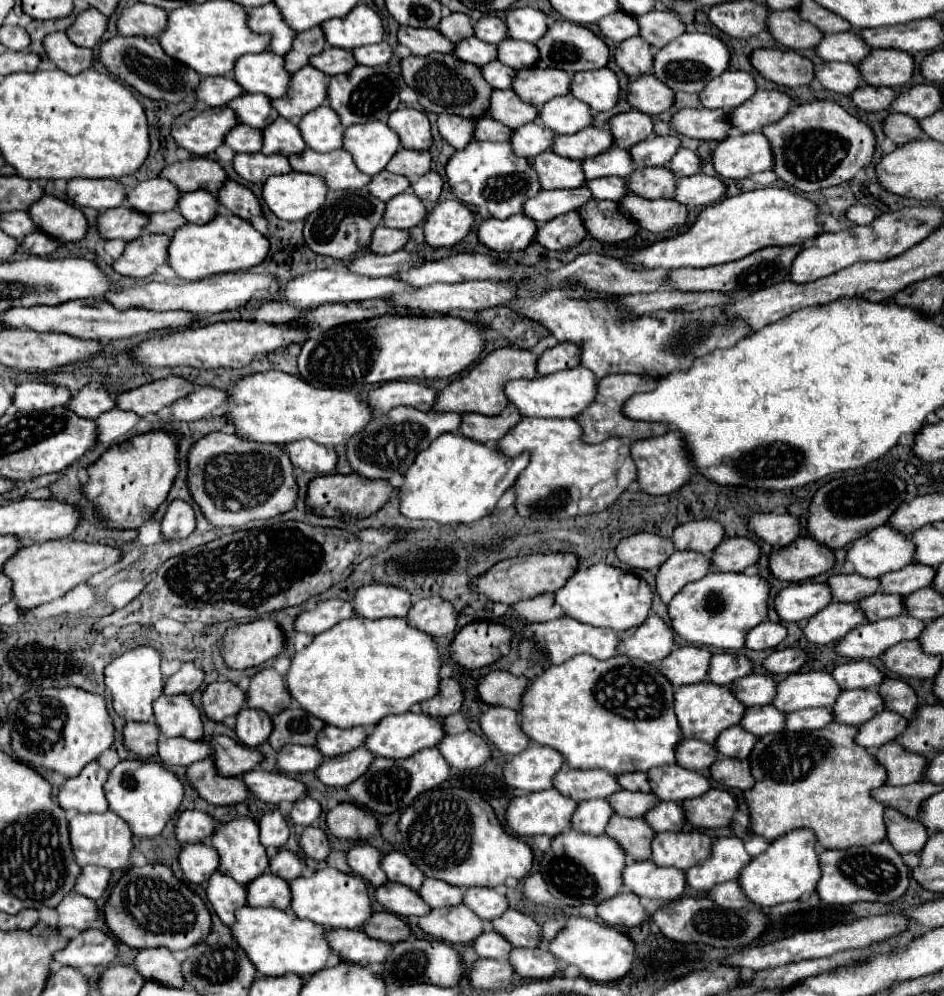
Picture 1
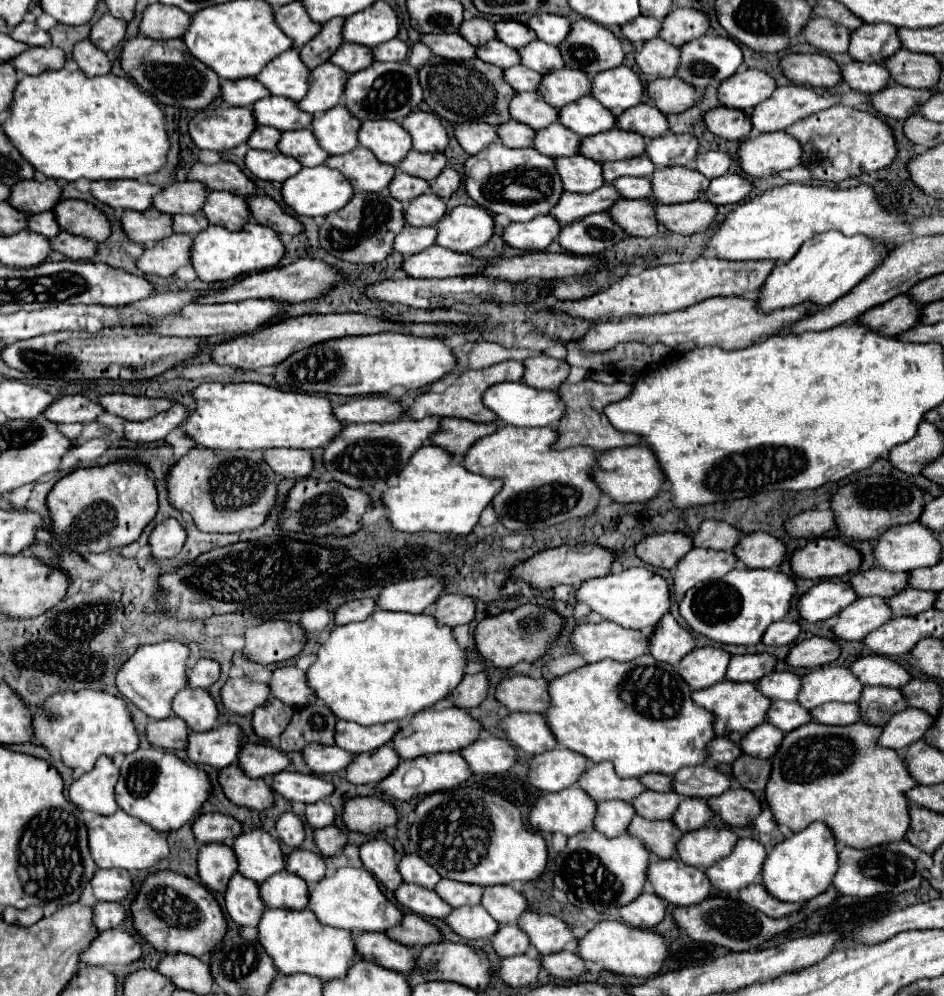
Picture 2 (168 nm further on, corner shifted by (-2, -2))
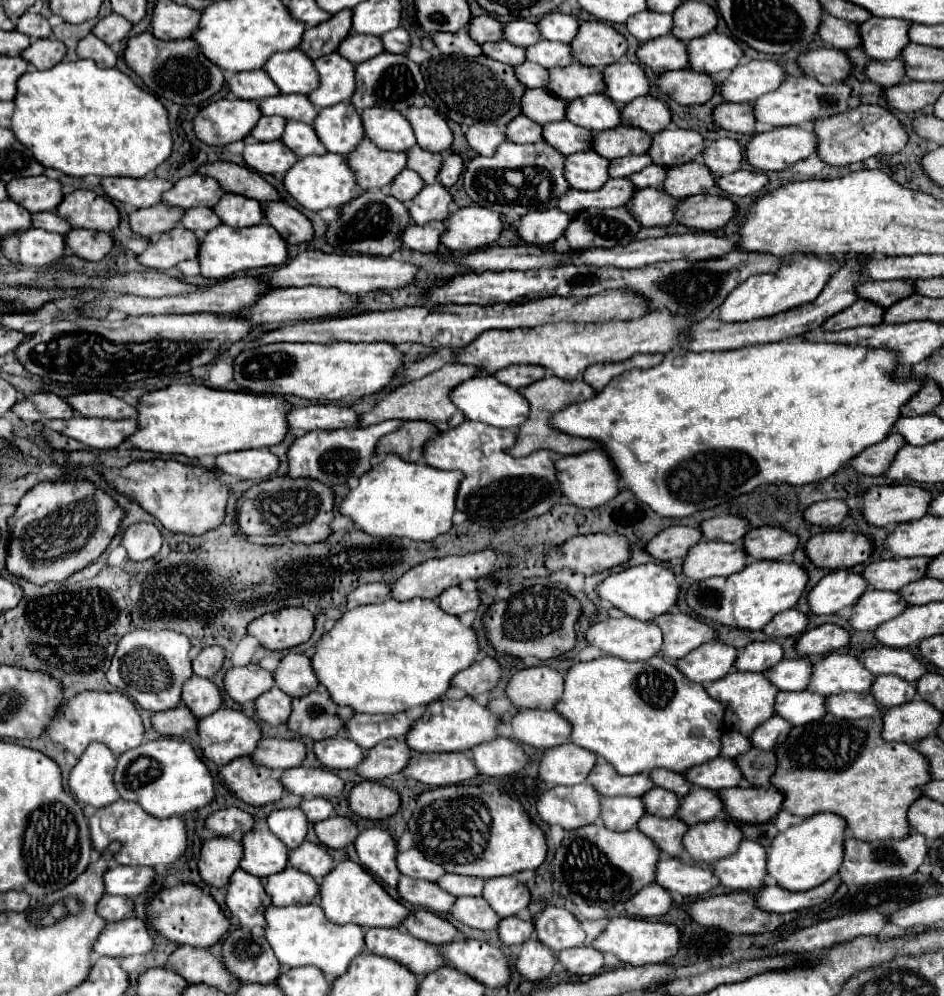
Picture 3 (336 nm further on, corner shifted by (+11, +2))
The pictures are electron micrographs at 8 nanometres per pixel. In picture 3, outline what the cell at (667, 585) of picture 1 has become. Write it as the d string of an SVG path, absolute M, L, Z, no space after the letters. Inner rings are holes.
M701 540L683 562L685 576L693 580L705 580L711 576L731 576L741 572L747 564L747 552L743 548L743 540L739 542L709 542Z

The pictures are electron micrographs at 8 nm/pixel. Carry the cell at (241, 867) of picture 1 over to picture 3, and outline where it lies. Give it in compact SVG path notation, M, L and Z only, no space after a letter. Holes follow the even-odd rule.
M253 830L243 838L245 856L241 868L247 872L281 872L289 864L287 846L269 830Z

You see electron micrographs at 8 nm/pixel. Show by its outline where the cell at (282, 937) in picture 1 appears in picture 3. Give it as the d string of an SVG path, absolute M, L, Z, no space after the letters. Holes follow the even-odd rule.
M271 906L265 912L267 940L273 944L275 956L283 966L317 966L331 980L343 976L355 956L365 950L365 928L357 924L333 924L321 906Z

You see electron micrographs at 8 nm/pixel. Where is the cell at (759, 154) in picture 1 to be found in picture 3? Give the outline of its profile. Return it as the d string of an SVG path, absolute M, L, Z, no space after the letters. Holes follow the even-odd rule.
M783 126L755 134L747 144L749 164L763 172L785 170L815 152L817 134L799 126Z

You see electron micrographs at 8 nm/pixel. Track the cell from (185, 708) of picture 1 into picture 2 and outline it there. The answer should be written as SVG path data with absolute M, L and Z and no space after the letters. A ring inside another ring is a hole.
M198 688L180 690L172 700L172 712L174 716L186 720L190 732L208 732L216 726L218 710L208 690L198 690Z

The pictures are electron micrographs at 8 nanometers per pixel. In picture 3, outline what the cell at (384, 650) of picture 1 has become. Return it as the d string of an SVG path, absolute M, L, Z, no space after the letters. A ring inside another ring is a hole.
M389 598L381 604L355 606L347 610L335 628L317 642L317 654L311 658L319 682L329 690L337 704L355 708L355 712L367 714L395 714L413 706L431 704L447 692L457 672L469 668L479 654L477 632L471 626L461 624L457 616L451 616L439 608L433 600L407 600L399 602Z

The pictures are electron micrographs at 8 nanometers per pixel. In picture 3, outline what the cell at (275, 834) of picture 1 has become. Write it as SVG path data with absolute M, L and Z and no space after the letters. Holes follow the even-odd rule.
M285 808L285 810L273 810L267 818L269 830L285 842L289 850L301 846L305 842L309 820L305 818L301 808Z

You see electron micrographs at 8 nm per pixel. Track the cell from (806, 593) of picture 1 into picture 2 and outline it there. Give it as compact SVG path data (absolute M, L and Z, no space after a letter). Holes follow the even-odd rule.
M824 580L812 586L808 592L804 592L798 598L796 608L798 608L800 618L808 622L820 622L820 620L836 616L842 608L852 604L856 598L858 596L854 590L850 590L850 584Z

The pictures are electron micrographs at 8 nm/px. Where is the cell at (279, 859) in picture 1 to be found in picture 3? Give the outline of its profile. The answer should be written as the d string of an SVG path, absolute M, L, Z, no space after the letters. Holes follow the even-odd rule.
M305 842L299 848L291 850L289 864L293 868L305 872L305 874L311 874L311 872L331 872L333 858L331 858L329 850L323 844Z

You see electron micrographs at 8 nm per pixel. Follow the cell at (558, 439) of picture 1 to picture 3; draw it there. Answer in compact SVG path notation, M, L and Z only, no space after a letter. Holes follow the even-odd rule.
M465 420L463 424L437 434L423 448L425 464L439 470L461 470L463 480L457 488L455 506L477 520L481 526L501 528L541 516L563 500L553 470L553 454L537 450L525 458L513 458L505 448L515 444L515 434L481 422Z

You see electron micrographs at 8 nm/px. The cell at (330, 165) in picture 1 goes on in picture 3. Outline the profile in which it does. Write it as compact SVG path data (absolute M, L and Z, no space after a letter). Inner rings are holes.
M365 138L349 156L351 168L357 172L357 180L363 190L383 188L395 180L395 176L407 166L407 152L387 152L377 148Z

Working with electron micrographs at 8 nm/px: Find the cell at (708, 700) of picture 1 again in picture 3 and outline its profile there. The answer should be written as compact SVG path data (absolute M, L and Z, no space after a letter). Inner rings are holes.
M729 672L725 678L707 686L707 692L709 692L709 696L719 698L723 704L729 706L725 712L727 728L745 732L749 736L749 732L753 732L759 724L763 724L765 720L769 720L775 714L775 696L779 690L769 682L769 678L765 674Z

